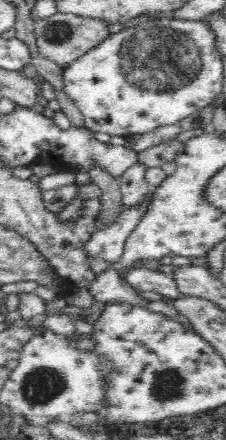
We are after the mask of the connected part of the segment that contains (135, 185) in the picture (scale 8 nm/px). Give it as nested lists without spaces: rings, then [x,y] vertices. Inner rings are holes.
[[[138,161],[121,175],[118,182],[123,207],[142,205],[146,195],[152,192],[145,178],[147,169],[148,167]]]

